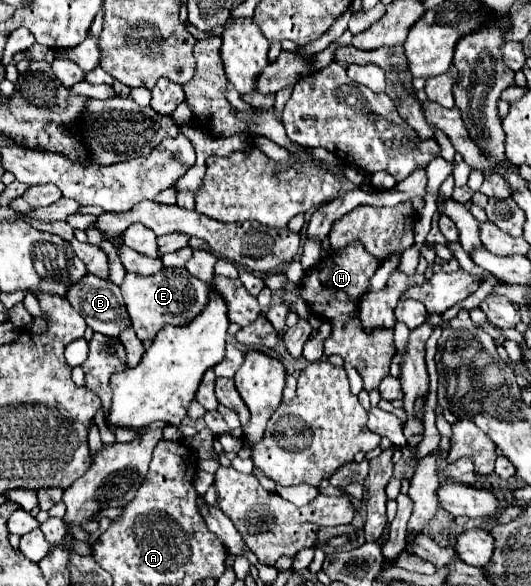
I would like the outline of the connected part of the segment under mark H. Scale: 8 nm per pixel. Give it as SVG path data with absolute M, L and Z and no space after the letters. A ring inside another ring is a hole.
M350 245L346 253L334 253L330 251L328 259L320 261L316 267L308 269L304 279L300 281L300 291L298 293L286 293L284 303L294 305L298 297L304 299L308 309L320 317L322 321L330 321L332 325L332 335L324 341L324 355L340 355L344 361L352 363L356 371L362 375L364 381L364 391L378 389L380 381L390 375L390 363L396 353L394 347L394 331L392 329L374 329L374 333L366 333L362 329L362 321L358 321L358 305L362 297L370 291L370 277L376 273L376 269L382 267L362 245Z

